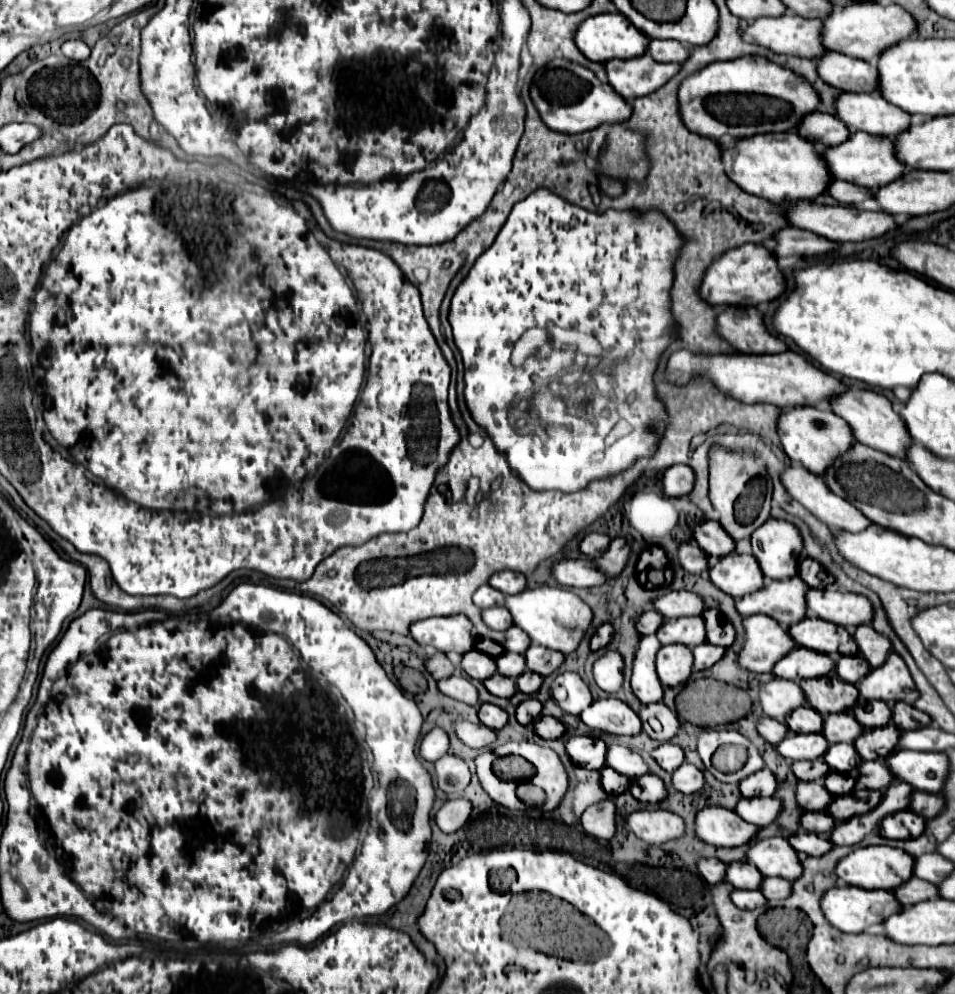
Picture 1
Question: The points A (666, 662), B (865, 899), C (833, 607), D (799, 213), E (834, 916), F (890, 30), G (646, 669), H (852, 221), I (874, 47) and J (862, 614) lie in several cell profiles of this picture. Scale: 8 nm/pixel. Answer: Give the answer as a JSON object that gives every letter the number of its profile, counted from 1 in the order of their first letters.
{"A":1,"B":2,"C":3,"D":4,"E":2,"F":5,"G":6,"H":4,"I":5,"J":3}

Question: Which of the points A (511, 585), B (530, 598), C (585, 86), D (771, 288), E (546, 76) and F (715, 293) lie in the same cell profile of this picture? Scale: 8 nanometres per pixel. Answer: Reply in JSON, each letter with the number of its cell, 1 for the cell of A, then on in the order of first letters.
{"A":1,"B":2,"C":3,"D":4,"E":3,"F":4}

